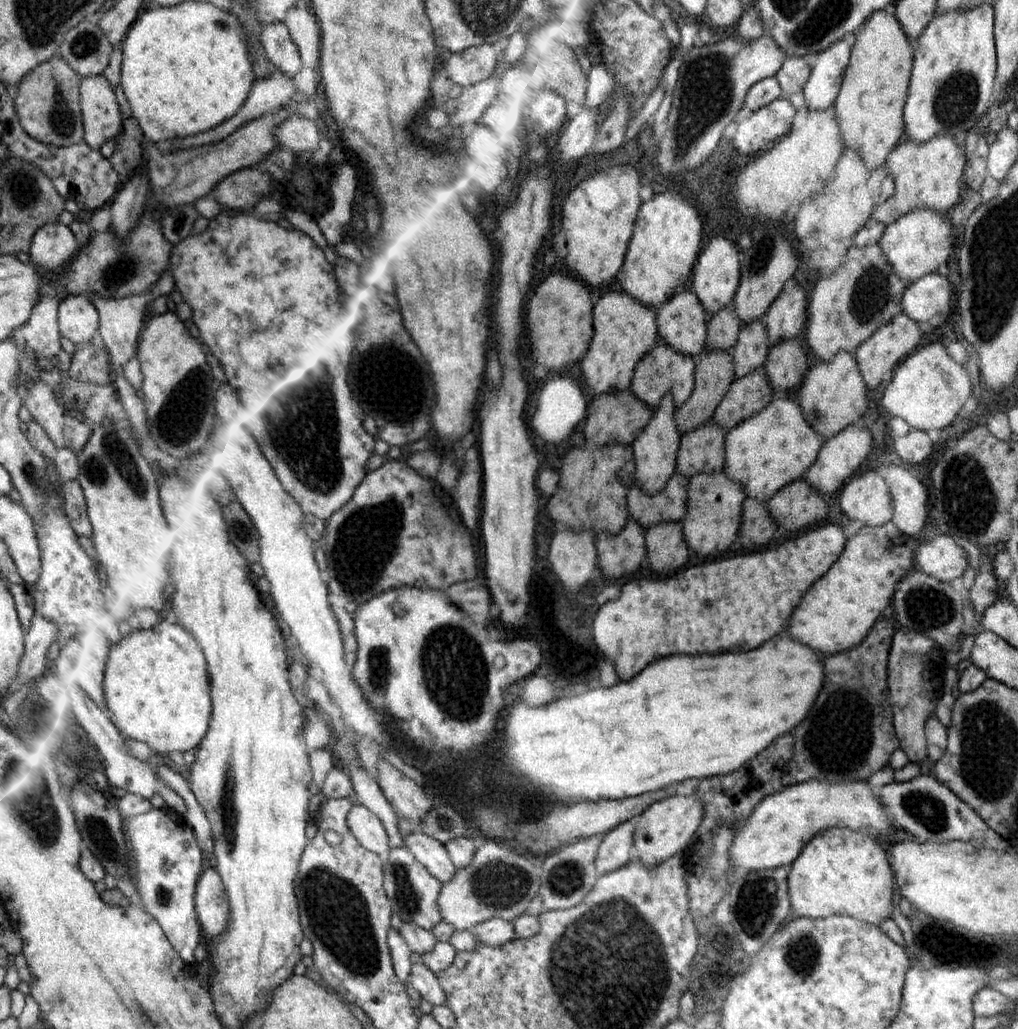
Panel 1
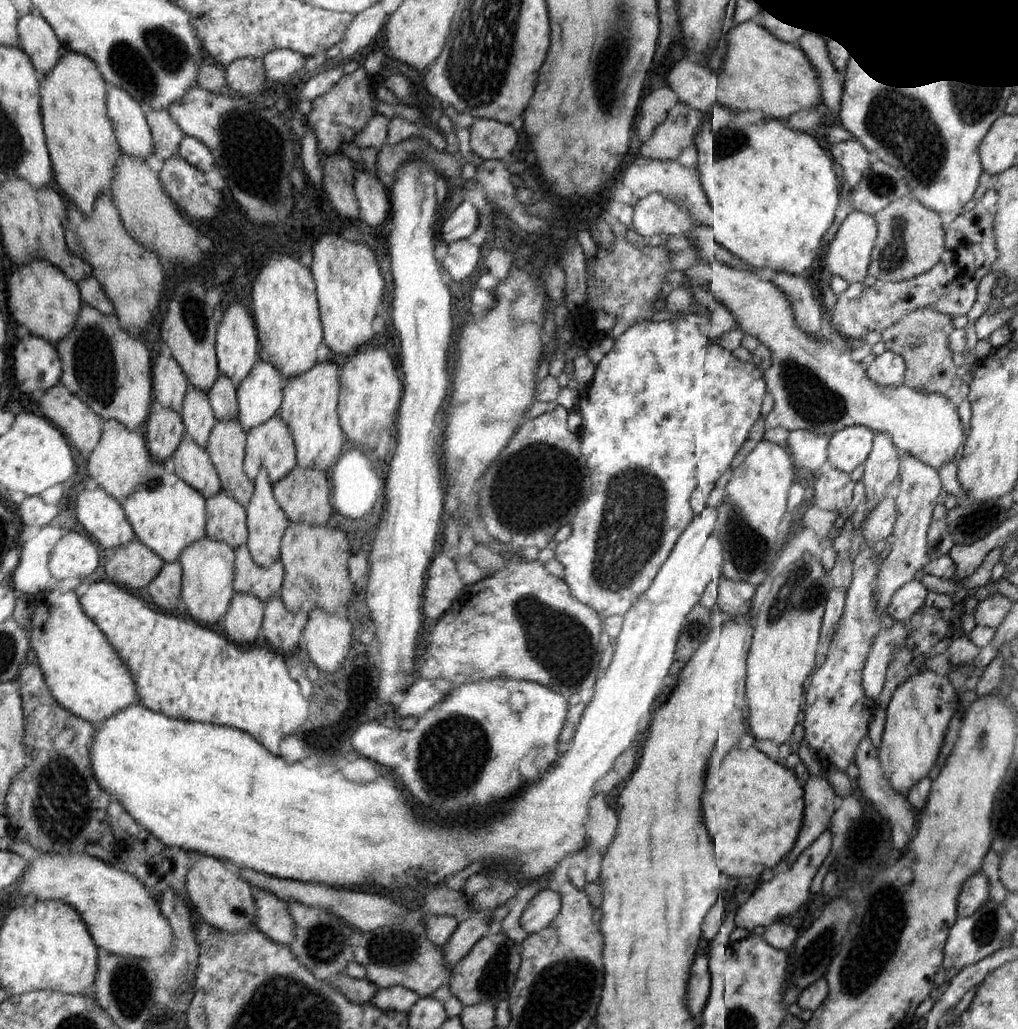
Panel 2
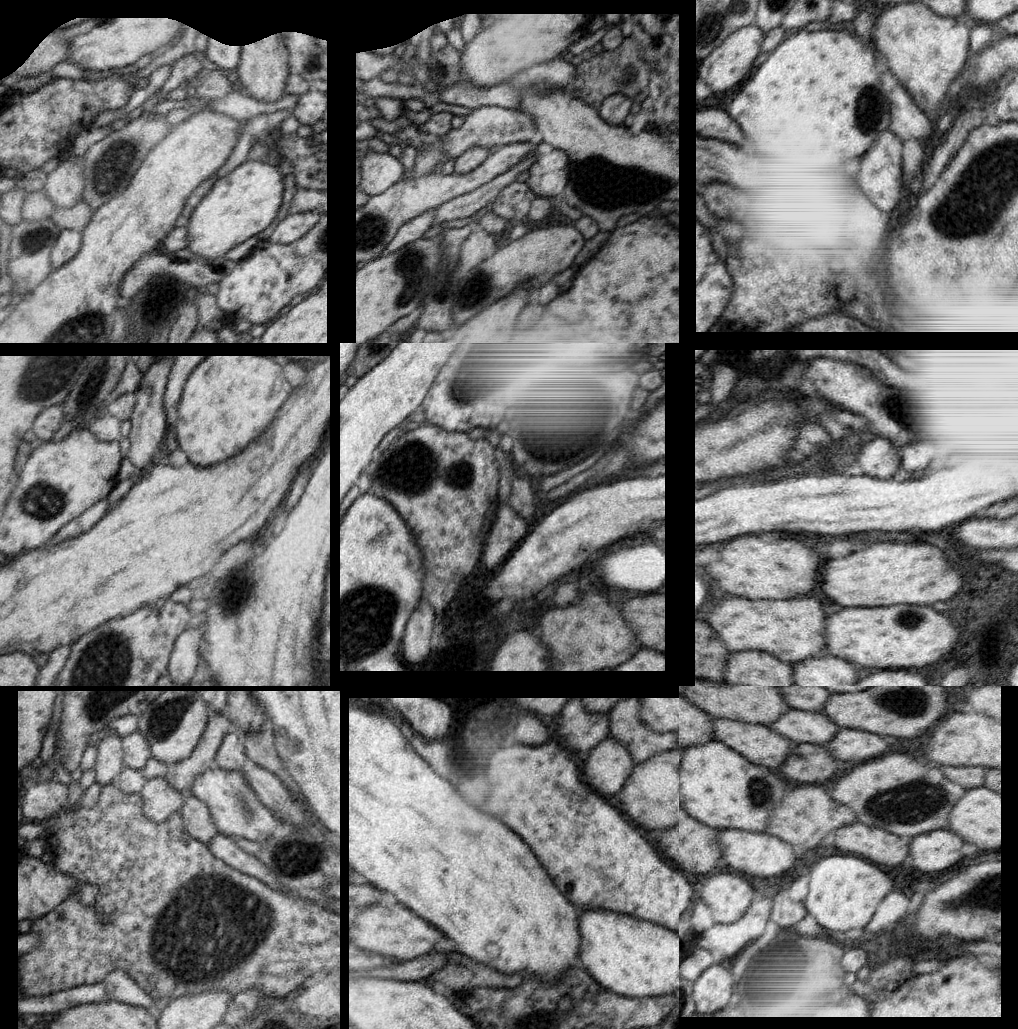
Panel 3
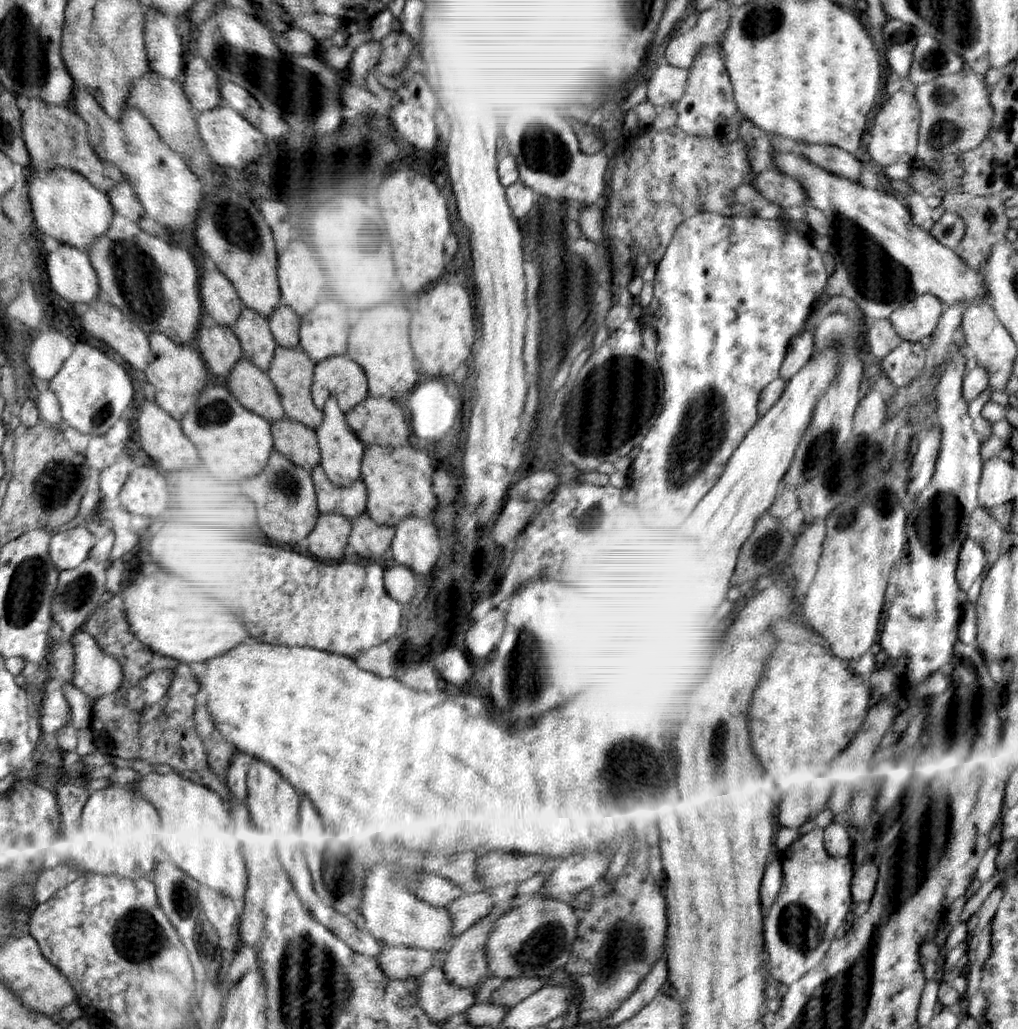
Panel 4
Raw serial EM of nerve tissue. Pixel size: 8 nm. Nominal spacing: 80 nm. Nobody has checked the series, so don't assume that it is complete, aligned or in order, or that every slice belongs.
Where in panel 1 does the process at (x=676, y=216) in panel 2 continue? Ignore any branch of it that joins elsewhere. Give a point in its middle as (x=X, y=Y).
(x=297, y=133)

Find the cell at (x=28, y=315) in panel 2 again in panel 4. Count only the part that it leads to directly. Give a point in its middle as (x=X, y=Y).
(x=67, y=207)

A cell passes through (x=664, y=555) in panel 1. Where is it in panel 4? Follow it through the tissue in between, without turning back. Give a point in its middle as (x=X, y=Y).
(x=327, y=542)

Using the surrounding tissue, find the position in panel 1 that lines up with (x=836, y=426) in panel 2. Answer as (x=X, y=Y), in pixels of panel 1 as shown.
(x=95, y=296)

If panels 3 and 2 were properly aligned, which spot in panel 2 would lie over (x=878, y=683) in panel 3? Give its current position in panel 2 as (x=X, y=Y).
(x=246, y=340)

